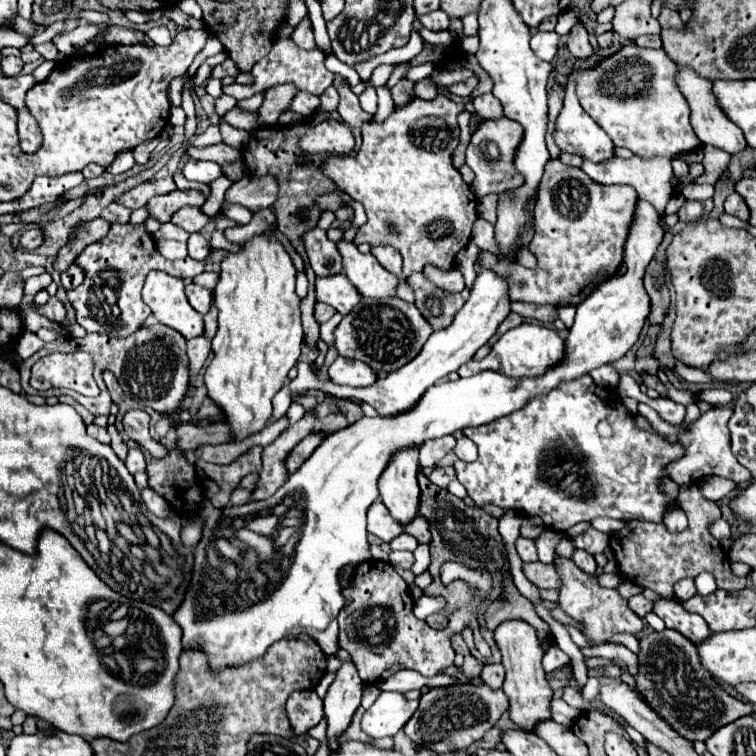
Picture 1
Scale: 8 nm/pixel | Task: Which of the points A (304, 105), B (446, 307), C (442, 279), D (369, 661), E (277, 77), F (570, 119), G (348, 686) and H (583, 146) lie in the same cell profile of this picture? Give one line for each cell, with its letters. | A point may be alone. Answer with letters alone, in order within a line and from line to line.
A
B
C
D
E
F H
G

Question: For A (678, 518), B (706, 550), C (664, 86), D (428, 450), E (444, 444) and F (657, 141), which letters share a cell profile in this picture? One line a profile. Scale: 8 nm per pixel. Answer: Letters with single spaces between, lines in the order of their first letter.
A
B
C F
D E

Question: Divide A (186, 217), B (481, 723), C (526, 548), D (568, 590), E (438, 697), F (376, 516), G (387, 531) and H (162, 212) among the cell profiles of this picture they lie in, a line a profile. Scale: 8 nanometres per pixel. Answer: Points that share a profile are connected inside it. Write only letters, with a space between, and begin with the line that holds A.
A
B E
C
D
F G
H

